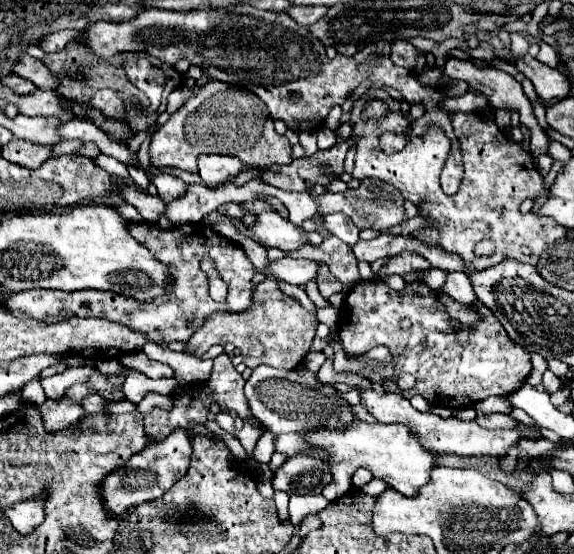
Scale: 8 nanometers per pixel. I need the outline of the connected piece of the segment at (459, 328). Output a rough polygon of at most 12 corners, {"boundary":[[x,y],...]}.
{"boundary":[[361,280],[347,354],[387,346],[407,398],[473,406],[525,384],[531,354],[481,302],[449,316],[423,280]]}

